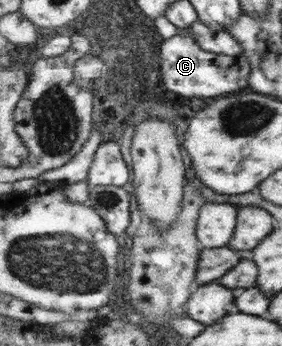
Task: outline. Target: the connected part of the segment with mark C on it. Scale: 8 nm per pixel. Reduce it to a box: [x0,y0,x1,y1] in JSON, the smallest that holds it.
[163,26,251,97]

